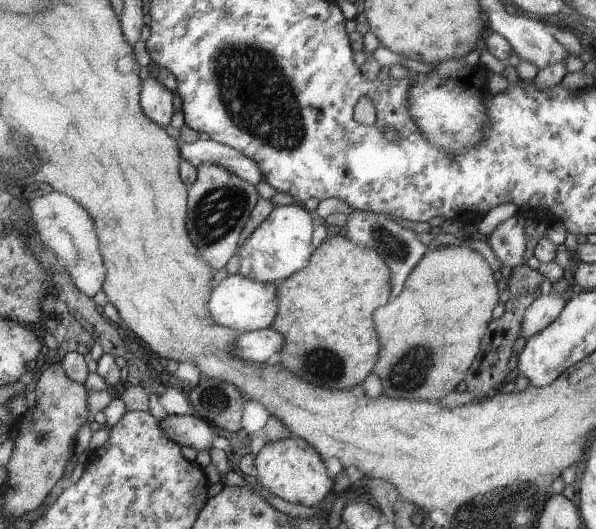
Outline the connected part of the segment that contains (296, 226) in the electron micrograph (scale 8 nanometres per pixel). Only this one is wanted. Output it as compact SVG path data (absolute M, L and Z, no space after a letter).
M299 204L274 206L268 217L252 233L243 240L238 248L238 272L254 281L273 283L283 280L291 273L305 268L310 261L311 230L314 230L313 218L307 210L299 208Z

